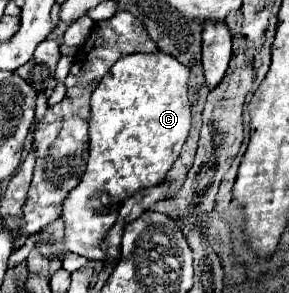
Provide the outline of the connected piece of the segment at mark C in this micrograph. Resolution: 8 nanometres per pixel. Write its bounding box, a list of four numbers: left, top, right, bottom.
[61,54,191,260]

